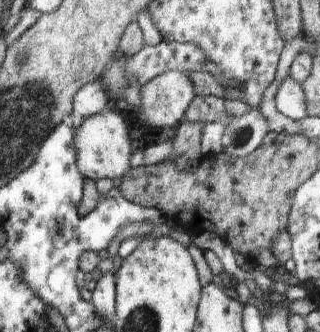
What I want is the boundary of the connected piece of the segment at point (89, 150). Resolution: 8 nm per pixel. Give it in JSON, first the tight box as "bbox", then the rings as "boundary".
{"bbox":[74,108,131,181],"boundary":[[[117,108],[105,109],[98,114],[90,115],[74,130],[74,146],[76,147],[76,166],[84,178],[94,181],[101,178],[123,178],[124,173],[131,169],[131,144],[126,125],[126,114]]]}

